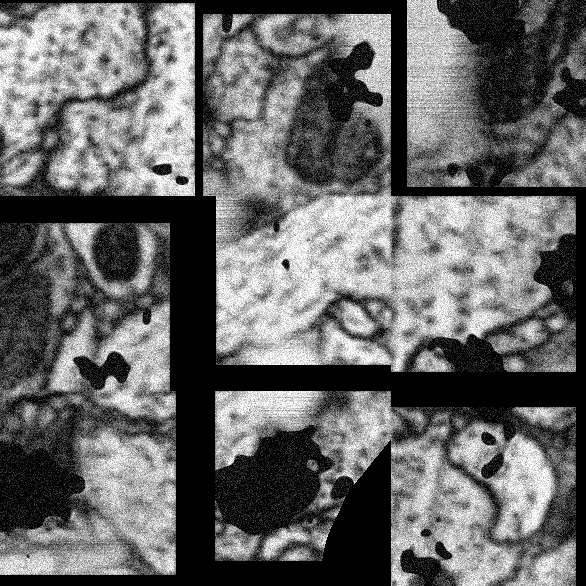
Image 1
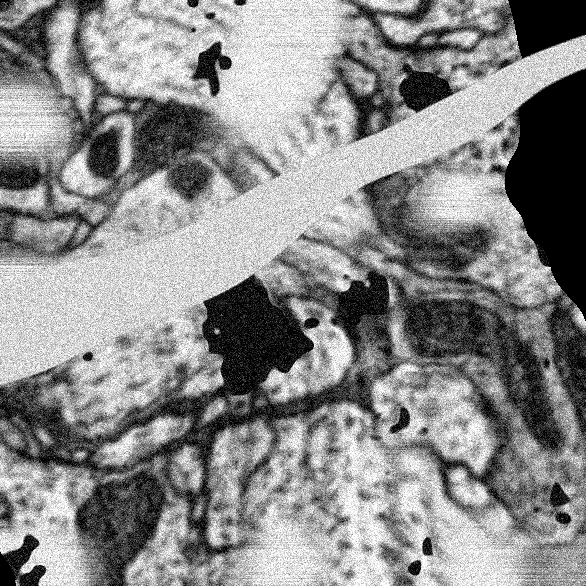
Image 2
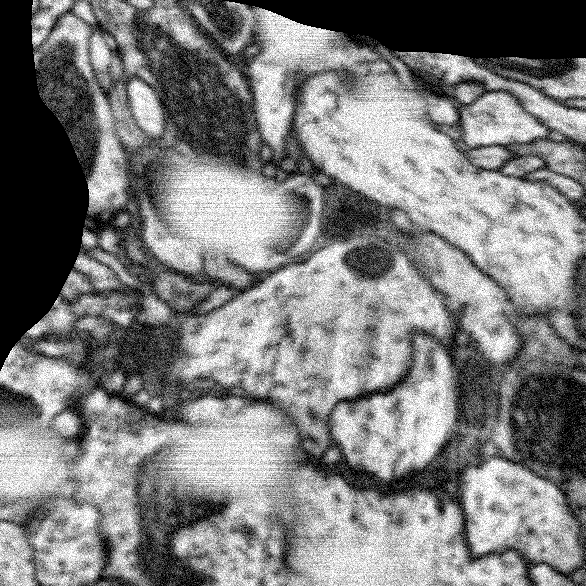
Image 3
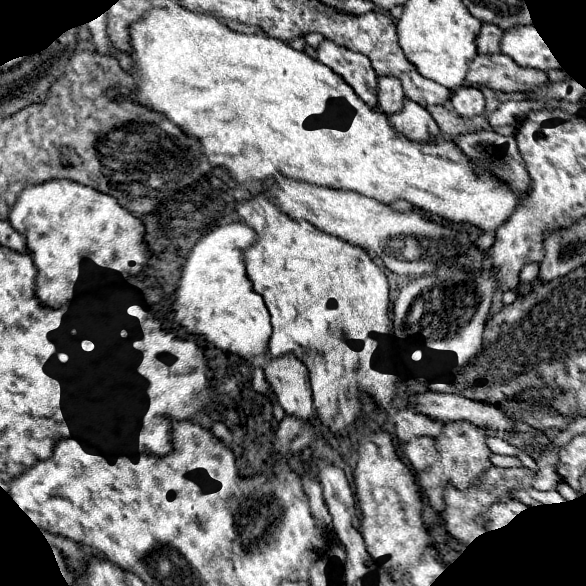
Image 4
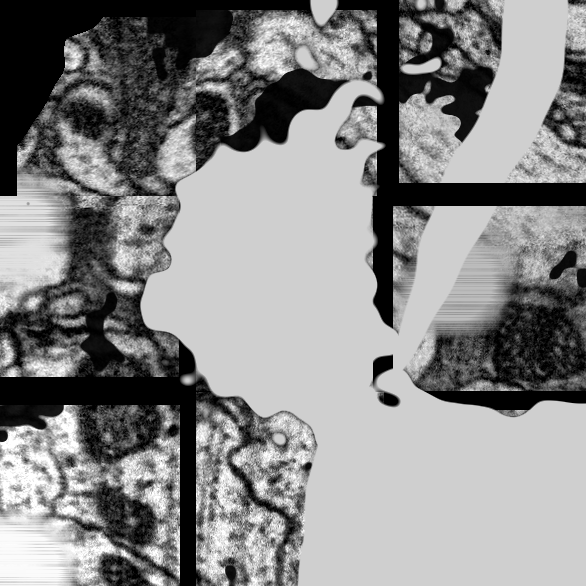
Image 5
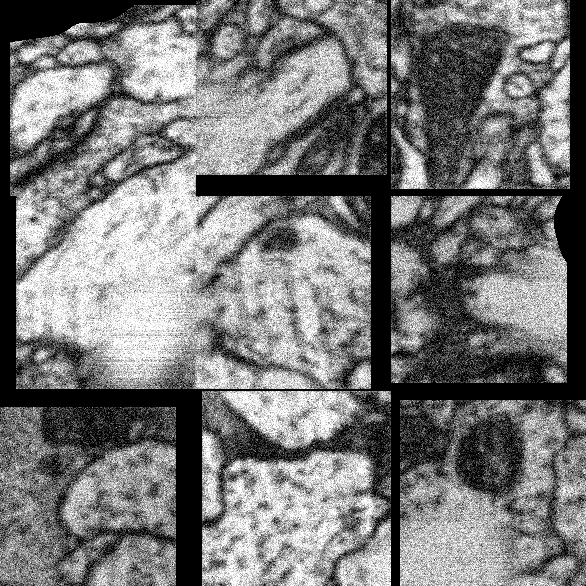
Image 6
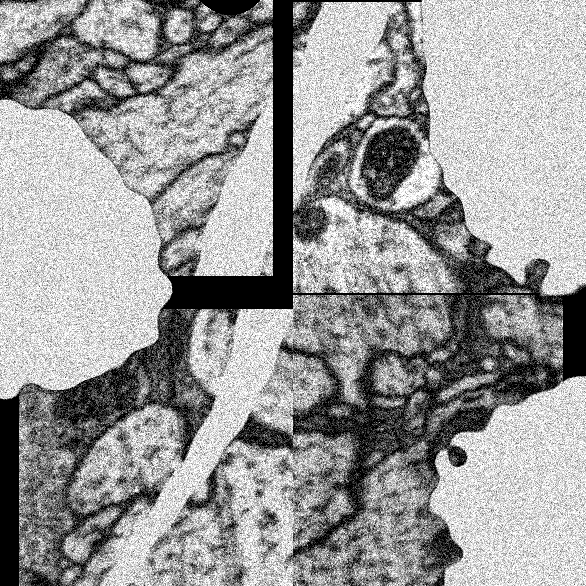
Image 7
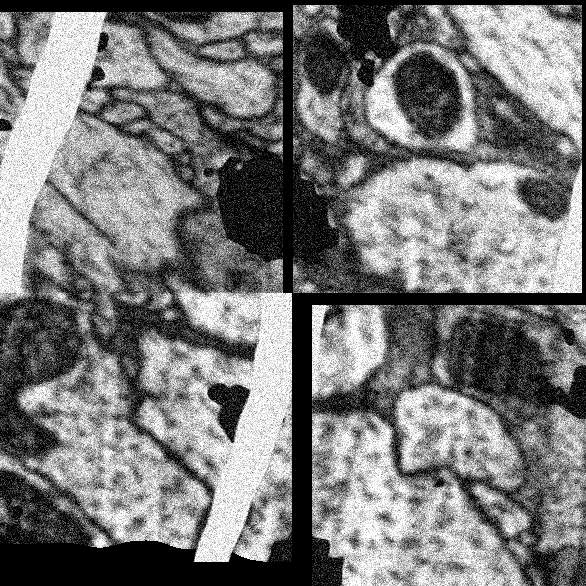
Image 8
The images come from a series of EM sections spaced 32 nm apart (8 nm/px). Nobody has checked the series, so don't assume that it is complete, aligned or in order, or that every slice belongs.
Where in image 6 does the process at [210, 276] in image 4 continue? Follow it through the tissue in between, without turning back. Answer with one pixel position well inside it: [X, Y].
[287, 412]

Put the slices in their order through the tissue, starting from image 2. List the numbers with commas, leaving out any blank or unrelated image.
2, 1, 3, 8, 7, 5, 6, 4

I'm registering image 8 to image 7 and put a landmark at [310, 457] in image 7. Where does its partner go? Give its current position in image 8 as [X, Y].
[183, 373]

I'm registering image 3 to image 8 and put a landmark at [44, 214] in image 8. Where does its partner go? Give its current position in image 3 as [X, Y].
[440, 274]

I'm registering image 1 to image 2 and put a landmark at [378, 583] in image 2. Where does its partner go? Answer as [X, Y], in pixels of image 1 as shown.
[413, 213]

